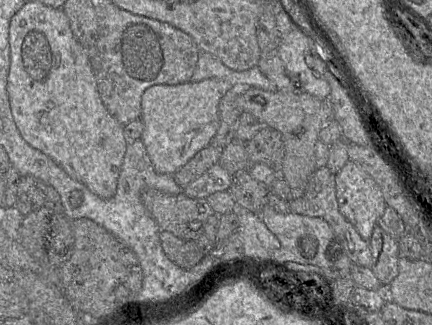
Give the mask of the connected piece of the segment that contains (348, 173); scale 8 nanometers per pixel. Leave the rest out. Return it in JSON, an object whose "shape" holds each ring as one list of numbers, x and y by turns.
{"shape":[[349,160,336,174,336,191,340,211,369,241,387,207,381,188,368,172]]}

